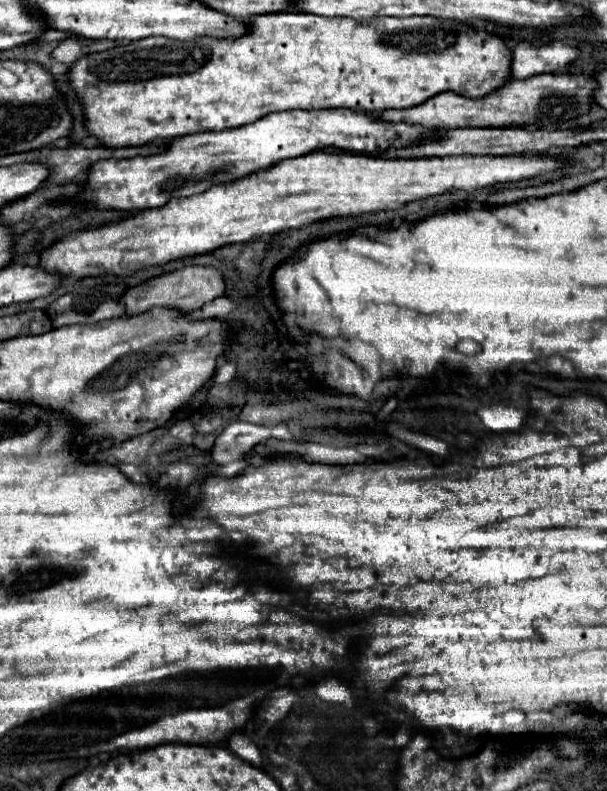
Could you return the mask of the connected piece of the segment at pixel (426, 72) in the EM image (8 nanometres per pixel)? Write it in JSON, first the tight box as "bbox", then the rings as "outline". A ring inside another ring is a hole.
{"bbox":[68,12,512,148],"outline":[[[272,12],[272,14],[260,14],[254,16],[248,24],[248,32],[238,38],[212,38],[212,40],[198,40],[198,42],[180,42],[180,40],[170,40],[170,38],[144,38],[136,40],[130,44],[116,46],[106,52],[96,52],[96,54],[86,54],[78,62],[72,64],[68,70],[68,82],[72,90],[80,96],[82,102],[82,112],[84,112],[84,130],[100,140],[100,146],[106,148],[122,148],[122,146],[140,146],[148,144],[152,140],[162,140],[170,142],[174,138],[180,138],[184,134],[194,134],[194,132],[206,132],[206,130],[226,130],[226,128],[236,128],[254,122],[256,118],[262,118],[270,112],[282,112],[282,110],[320,110],[320,108],[350,108],[356,112],[382,112],[388,108],[412,108],[418,106],[420,102],[426,102],[428,98],[452,90],[468,98],[480,98],[486,96],[488,92],[500,88],[508,80],[508,64],[512,60],[510,48],[506,48],[504,38],[496,36],[492,28],[474,30],[476,26],[468,22],[458,22],[458,20],[440,20],[434,16],[410,16],[410,18],[384,18],[384,20],[366,20],[366,22],[356,22],[356,20],[324,20],[320,16],[304,14],[304,12]]]}

